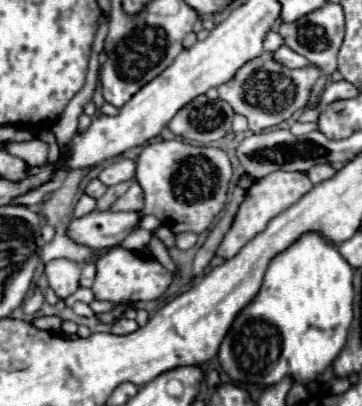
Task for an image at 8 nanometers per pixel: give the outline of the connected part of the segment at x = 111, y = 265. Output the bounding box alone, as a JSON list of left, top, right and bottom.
[91,248,173,304]

